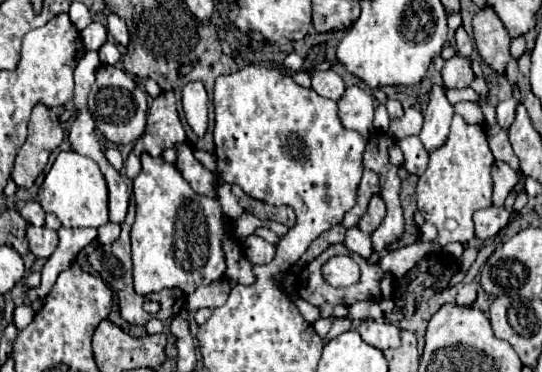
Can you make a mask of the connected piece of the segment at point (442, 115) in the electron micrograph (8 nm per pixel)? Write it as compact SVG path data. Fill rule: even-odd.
M433 87L429 93L429 105L425 111L425 123L421 129L421 143L427 153L437 151L441 143L445 143L449 135L449 125L453 119L453 107L449 105L443 87Z

